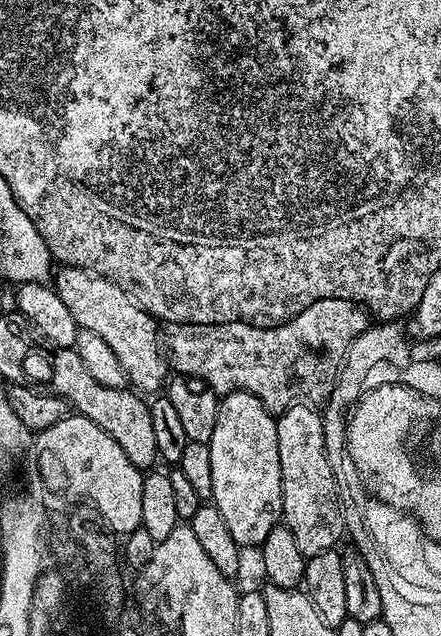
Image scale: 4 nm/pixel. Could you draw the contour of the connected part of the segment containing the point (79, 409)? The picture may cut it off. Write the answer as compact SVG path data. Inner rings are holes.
M59 348L53 354L54 373L50 376L50 384L54 387L51 388L53 395L62 396L77 415L88 417L96 422L96 426L100 426L100 430L112 434L120 450L128 454L128 462L132 462L132 466L143 470L153 469L160 457L156 450L149 403L129 387L113 388L104 386L104 382L96 382L96 378L92 378L92 374L85 368L84 362L80 362L80 354L73 348Z

